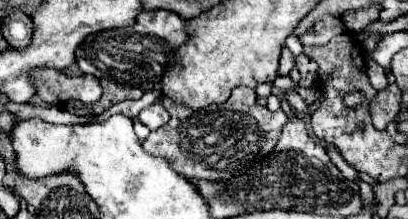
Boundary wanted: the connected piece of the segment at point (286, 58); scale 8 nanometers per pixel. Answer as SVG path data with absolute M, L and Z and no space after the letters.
M282 48L282 54L280 54L280 68L278 68L278 74L280 76L288 76L288 72L294 68L294 56L288 48Z

